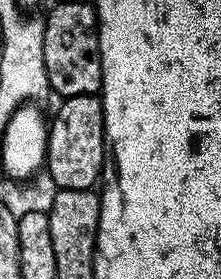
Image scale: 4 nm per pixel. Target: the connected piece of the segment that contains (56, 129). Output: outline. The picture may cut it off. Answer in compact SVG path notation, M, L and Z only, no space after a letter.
M74 95L59 104L60 110L48 126L46 173L52 176L56 189L91 189L106 169L103 100L96 95Z

